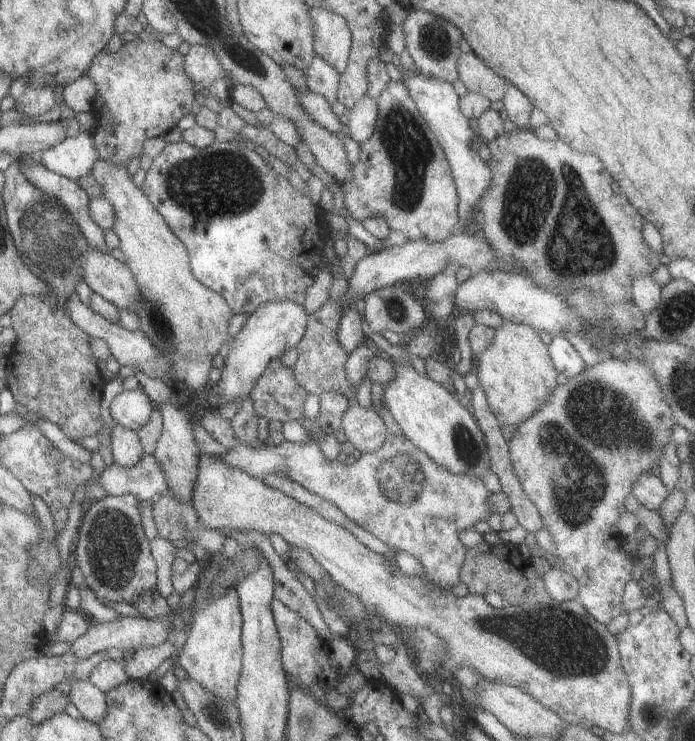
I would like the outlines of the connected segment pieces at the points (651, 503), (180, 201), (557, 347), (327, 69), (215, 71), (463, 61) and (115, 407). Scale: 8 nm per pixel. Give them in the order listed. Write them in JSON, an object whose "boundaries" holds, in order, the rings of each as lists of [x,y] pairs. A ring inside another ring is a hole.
{"boundaries":[[[[643,472],[633,482],[631,496],[635,496],[635,500],[639,502],[639,506],[645,506],[645,508],[657,512],[659,506],[669,496],[669,488],[657,476],[651,476],[651,472]]],[[[165,142],[165,148],[155,156],[151,158],[151,166],[145,170],[145,180],[141,182],[141,190],[143,194],[149,198],[149,202],[153,204],[153,208],[159,212],[159,216],[165,220],[165,224],[171,228],[171,232],[177,236],[177,240],[185,246],[185,252],[189,256],[189,270],[191,270],[191,276],[195,280],[199,280],[199,284],[207,286],[209,290],[217,292],[223,296],[223,300],[227,302],[227,306],[231,308],[233,316],[235,314],[253,314],[259,306],[267,304],[267,302],[275,302],[275,300],[293,300],[297,304],[303,304],[303,296],[305,296],[305,288],[311,286],[313,278],[317,276],[319,270],[323,270],[321,266],[321,256],[323,256],[323,246],[327,242],[327,224],[325,224],[325,212],[319,208],[319,206],[313,206],[309,202],[309,196],[305,194],[299,194],[287,178],[279,176],[269,164],[263,164],[261,158],[255,154],[255,150],[251,148],[245,148],[243,144],[237,144],[237,142],[213,142],[209,144],[207,148],[193,148],[189,146],[187,142],[175,142],[175,144],[169,144]]],[[[553,336],[551,344],[547,348],[549,348],[549,358],[551,358],[553,368],[557,372],[565,374],[567,380],[577,376],[579,372],[583,372],[587,368],[565,336]]],[[[313,56],[313,60],[307,64],[305,70],[301,70],[307,90],[323,96],[329,104],[337,100],[337,84],[339,84],[339,74],[319,56]]],[[[195,44],[185,54],[183,62],[187,78],[191,78],[195,92],[199,88],[207,88],[213,80],[225,80],[225,70],[219,64],[217,52],[207,44]]],[[[463,52],[459,56],[459,60],[457,60],[457,76],[465,84],[467,92],[481,94],[491,102],[499,102],[505,96],[507,80],[497,76],[473,52]]],[[[125,390],[117,394],[109,404],[109,414],[113,422],[127,430],[139,430],[149,422],[153,402],[141,390]]]]}

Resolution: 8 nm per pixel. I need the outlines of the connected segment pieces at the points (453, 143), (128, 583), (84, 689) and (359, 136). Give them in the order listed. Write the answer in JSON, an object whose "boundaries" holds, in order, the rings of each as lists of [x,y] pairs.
{"boundaries":[[[[399,66],[399,72],[403,74],[401,82],[407,88],[415,108],[419,110],[421,118],[427,122],[427,126],[435,134],[435,140],[439,142],[439,146],[445,152],[445,158],[449,162],[449,170],[451,170],[451,176],[453,176],[453,182],[457,188],[457,196],[459,196],[457,216],[459,216],[459,226],[461,226],[467,222],[467,218],[473,212],[473,208],[477,206],[479,198],[491,184],[491,172],[489,172],[487,164],[477,156],[477,150],[479,150],[479,144],[483,142],[483,138],[469,130],[467,118],[459,112],[459,96],[455,94],[455,90],[449,82],[443,82],[433,76],[425,76],[423,72],[405,70],[403,66]]],[[[131,494],[105,496],[83,508],[81,526],[77,528],[75,566],[85,576],[85,586],[93,590],[99,604],[127,602],[135,604],[145,592],[155,590],[155,562],[149,554],[149,540],[143,536],[137,512],[139,500]]],[[[81,680],[71,682],[69,700],[81,714],[81,720],[89,720],[89,722],[97,724],[107,712],[105,694],[91,682],[81,682]]],[[[367,94],[363,98],[359,98],[351,110],[347,110],[347,134],[351,140],[365,144],[373,130],[375,130],[375,122],[377,122],[377,102],[373,98],[369,98]]]]}

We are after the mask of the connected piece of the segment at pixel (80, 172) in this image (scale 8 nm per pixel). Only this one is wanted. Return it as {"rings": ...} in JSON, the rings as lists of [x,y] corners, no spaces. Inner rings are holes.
{"rings":[[[77,134],[73,138],[63,138],[59,144],[37,154],[37,160],[55,174],[69,180],[89,178],[89,170],[99,158],[91,134]]]}

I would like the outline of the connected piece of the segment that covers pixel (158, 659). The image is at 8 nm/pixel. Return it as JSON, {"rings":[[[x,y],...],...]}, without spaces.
{"rings":[[[165,640],[163,644],[155,648],[139,648],[133,650],[131,658],[123,662],[123,670],[129,676],[129,680],[149,680],[149,674],[167,658],[175,656],[175,648]]]}

